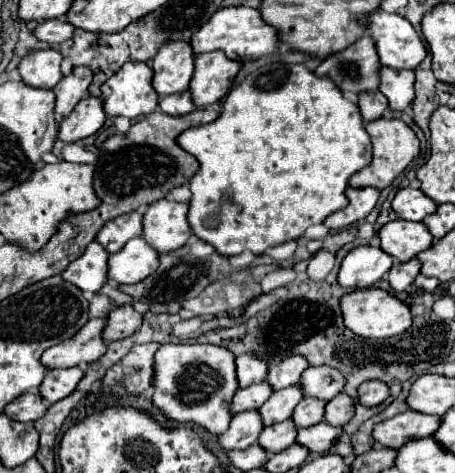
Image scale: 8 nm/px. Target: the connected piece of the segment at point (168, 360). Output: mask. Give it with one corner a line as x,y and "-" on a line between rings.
163,344
155,352
153,406
177,424
197,424
211,434
221,434
231,422
229,404
237,392
235,356
213,344

